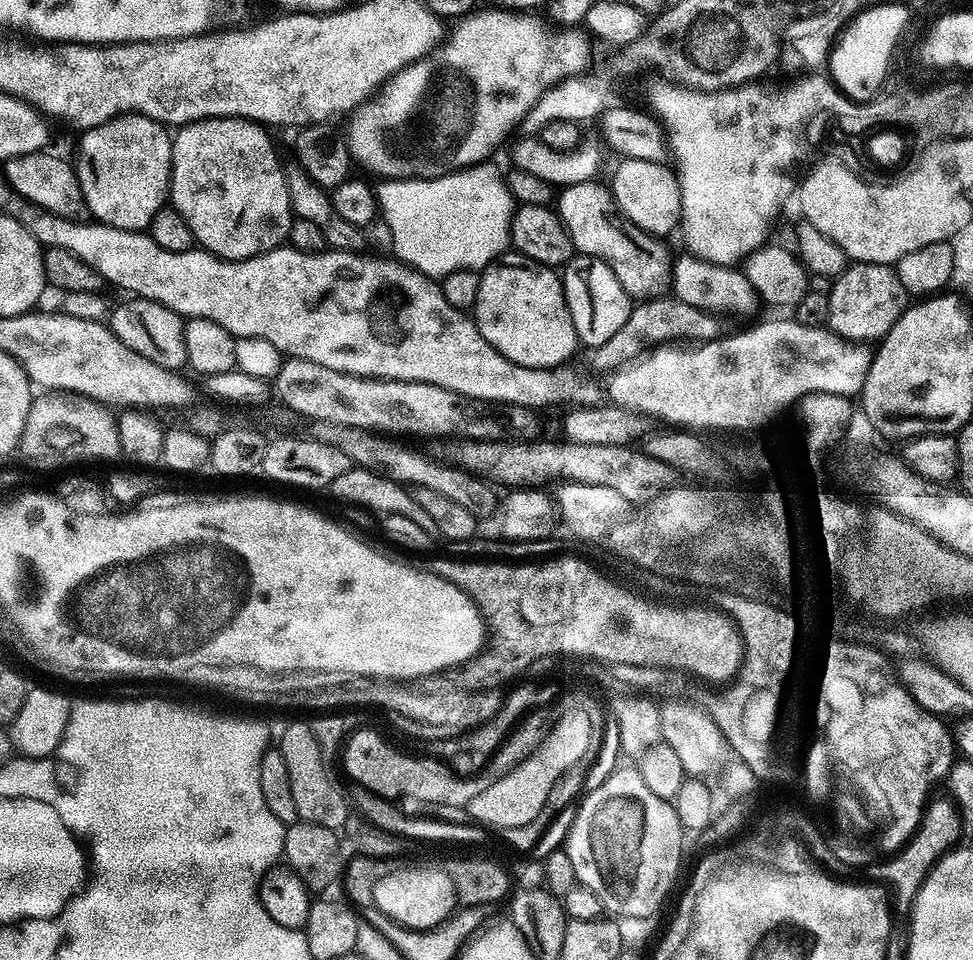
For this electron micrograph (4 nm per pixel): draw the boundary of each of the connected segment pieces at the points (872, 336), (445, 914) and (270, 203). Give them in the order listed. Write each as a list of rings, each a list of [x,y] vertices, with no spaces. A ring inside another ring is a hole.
[[[853,263],[840,276],[831,281],[828,292],[830,310],[827,327],[847,342],[879,342],[884,335],[898,322],[910,303],[910,297],[898,282],[895,267],[886,264]]]
[[[404,866],[408,868],[396,868],[388,870],[385,875],[378,879],[377,885],[372,892],[372,900],[392,920],[398,921],[406,928],[432,928],[436,924],[447,920],[457,911],[458,901],[456,897],[457,881],[451,880],[440,868],[416,868],[420,866]]]
[[[215,116],[209,120],[195,120],[193,124],[185,124],[179,129],[180,133],[172,136],[172,182],[170,185],[170,204],[186,218],[186,226],[190,226],[193,241],[203,251],[213,252],[221,260],[249,260],[255,256],[261,256],[263,252],[269,252],[281,247],[288,240],[290,226],[294,219],[291,208],[291,196],[288,193],[285,169],[280,168],[280,160],[276,157],[276,148],[268,137],[269,129],[265,125],[257,124],[254,120],[242,120],[238,116]]]

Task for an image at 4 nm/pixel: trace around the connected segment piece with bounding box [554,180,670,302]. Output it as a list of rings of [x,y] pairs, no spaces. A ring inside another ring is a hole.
[[[587,180],[586,182],[578,182],[577,184],[565,184],[559,189],[558,195],[554,200],[554,211],[557,216],[560,217],[560,221],[564,223],[564,229],[570,234],[572,239],[572,247],[581,256],[593,256],[598,258],[602,262],[606,262],[606,266],[610,266],[610,270],[614,270],[614,278],[618,278],[618,282],[622,282],[622,290],[626,290],[626,294],[631,296],[633,301],[643,302],[646,300],[651,300],[655,297],[665,295],[670,288],[670,255],[664,249],[665,241],[663,239],[651,236],[648,232],[642,231],[638,226],[634,226],[626,219],[625,216],[620,214],[620,211],[616,209],[616,203],[612,200],[612,193],[607,187],[604,188],[600,185],[600,182],[596,180]]]

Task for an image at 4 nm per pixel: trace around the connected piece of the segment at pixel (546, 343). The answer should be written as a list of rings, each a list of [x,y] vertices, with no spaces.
[[[509,250],[500,253],[480,272],[480,285],[474,305],[474,319],[482,338],[498,350],[510,362],[527,368],[555,368],[563,365],[578,349],[574,322],[564,297],[564,282],[561,273],[555,268],[548,268],[534,258],[526,258],[521,252]]]

